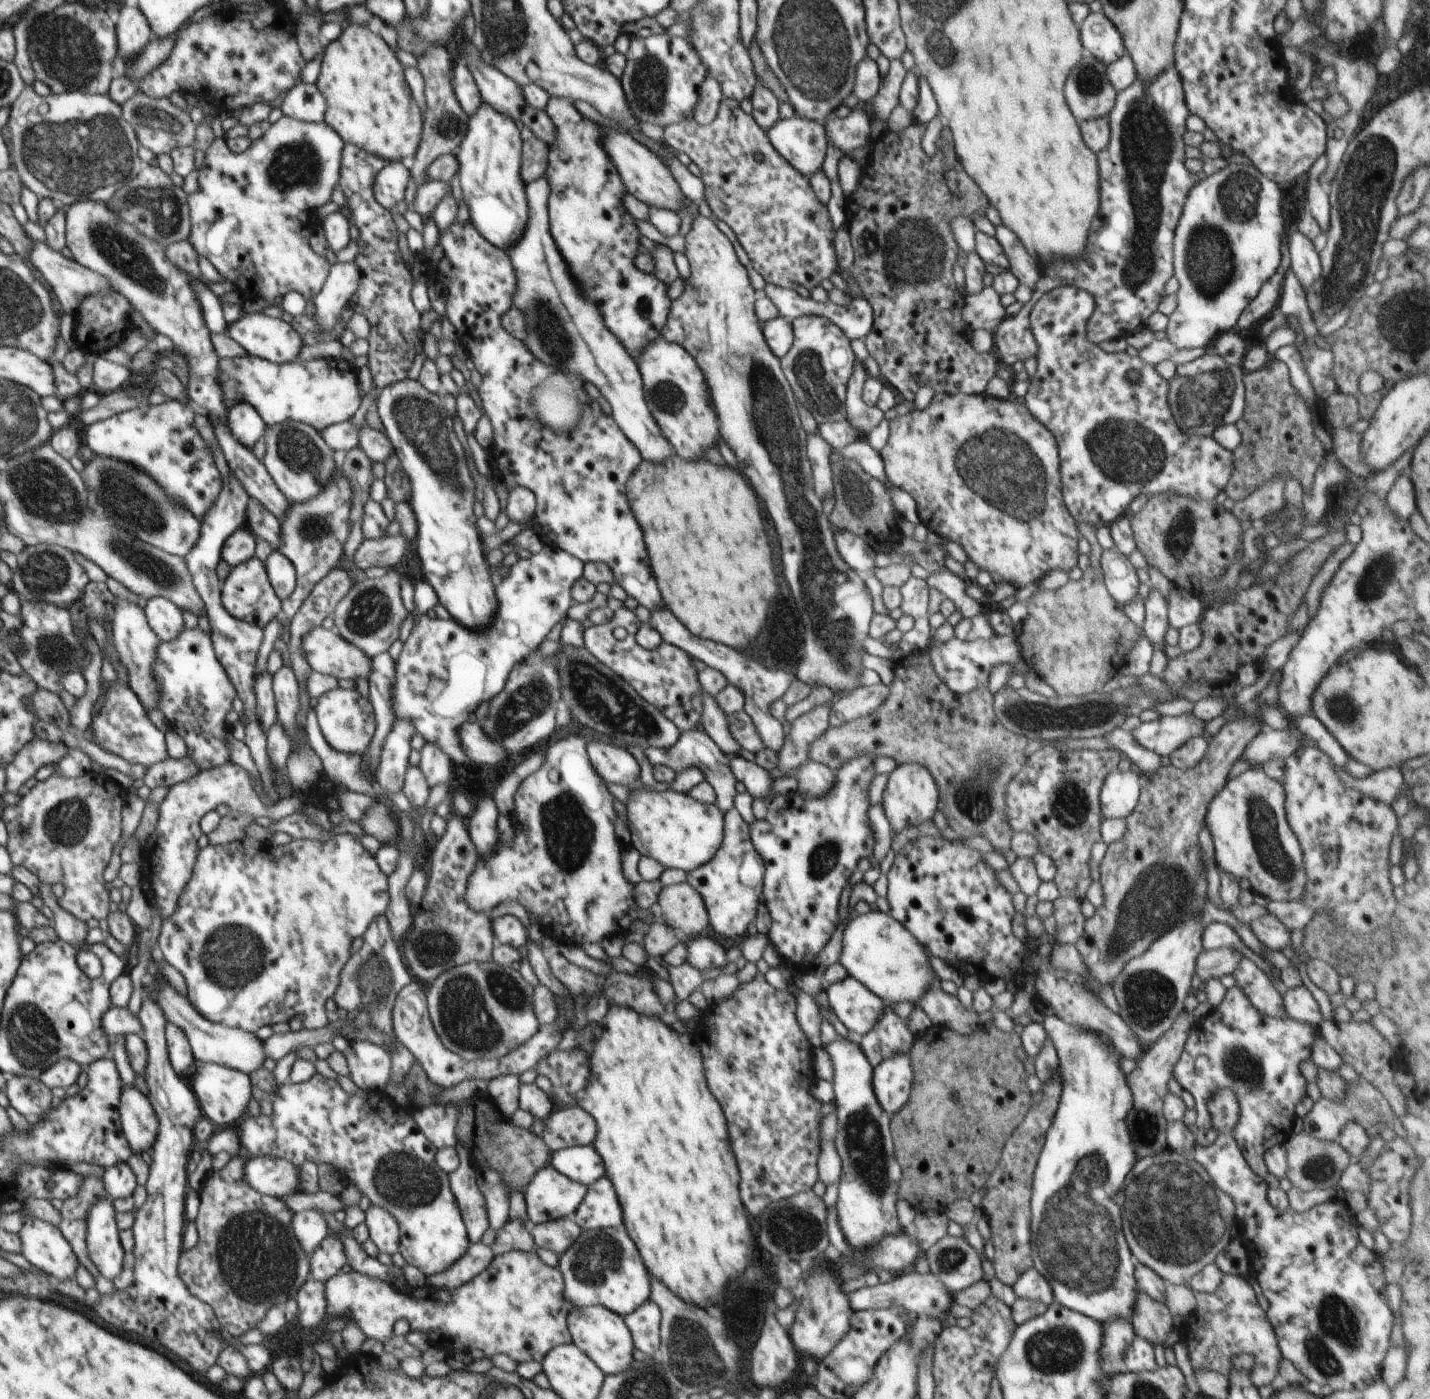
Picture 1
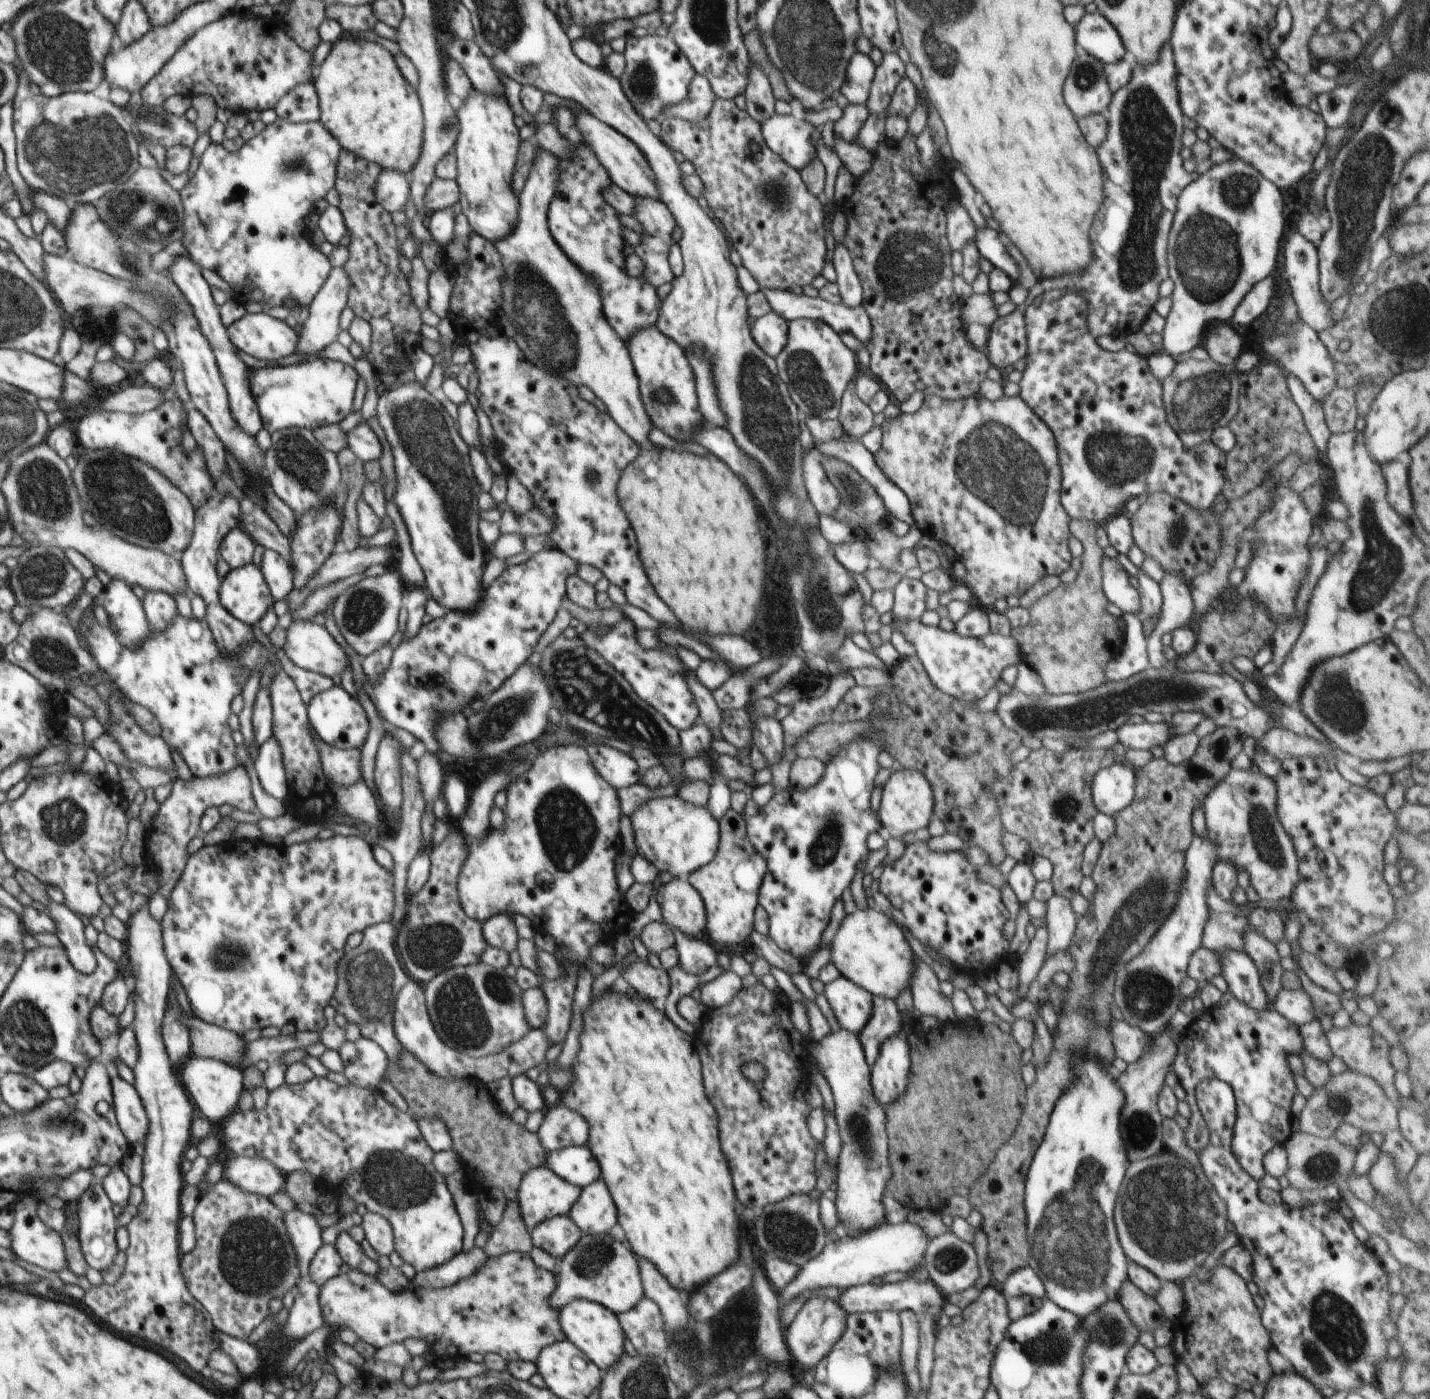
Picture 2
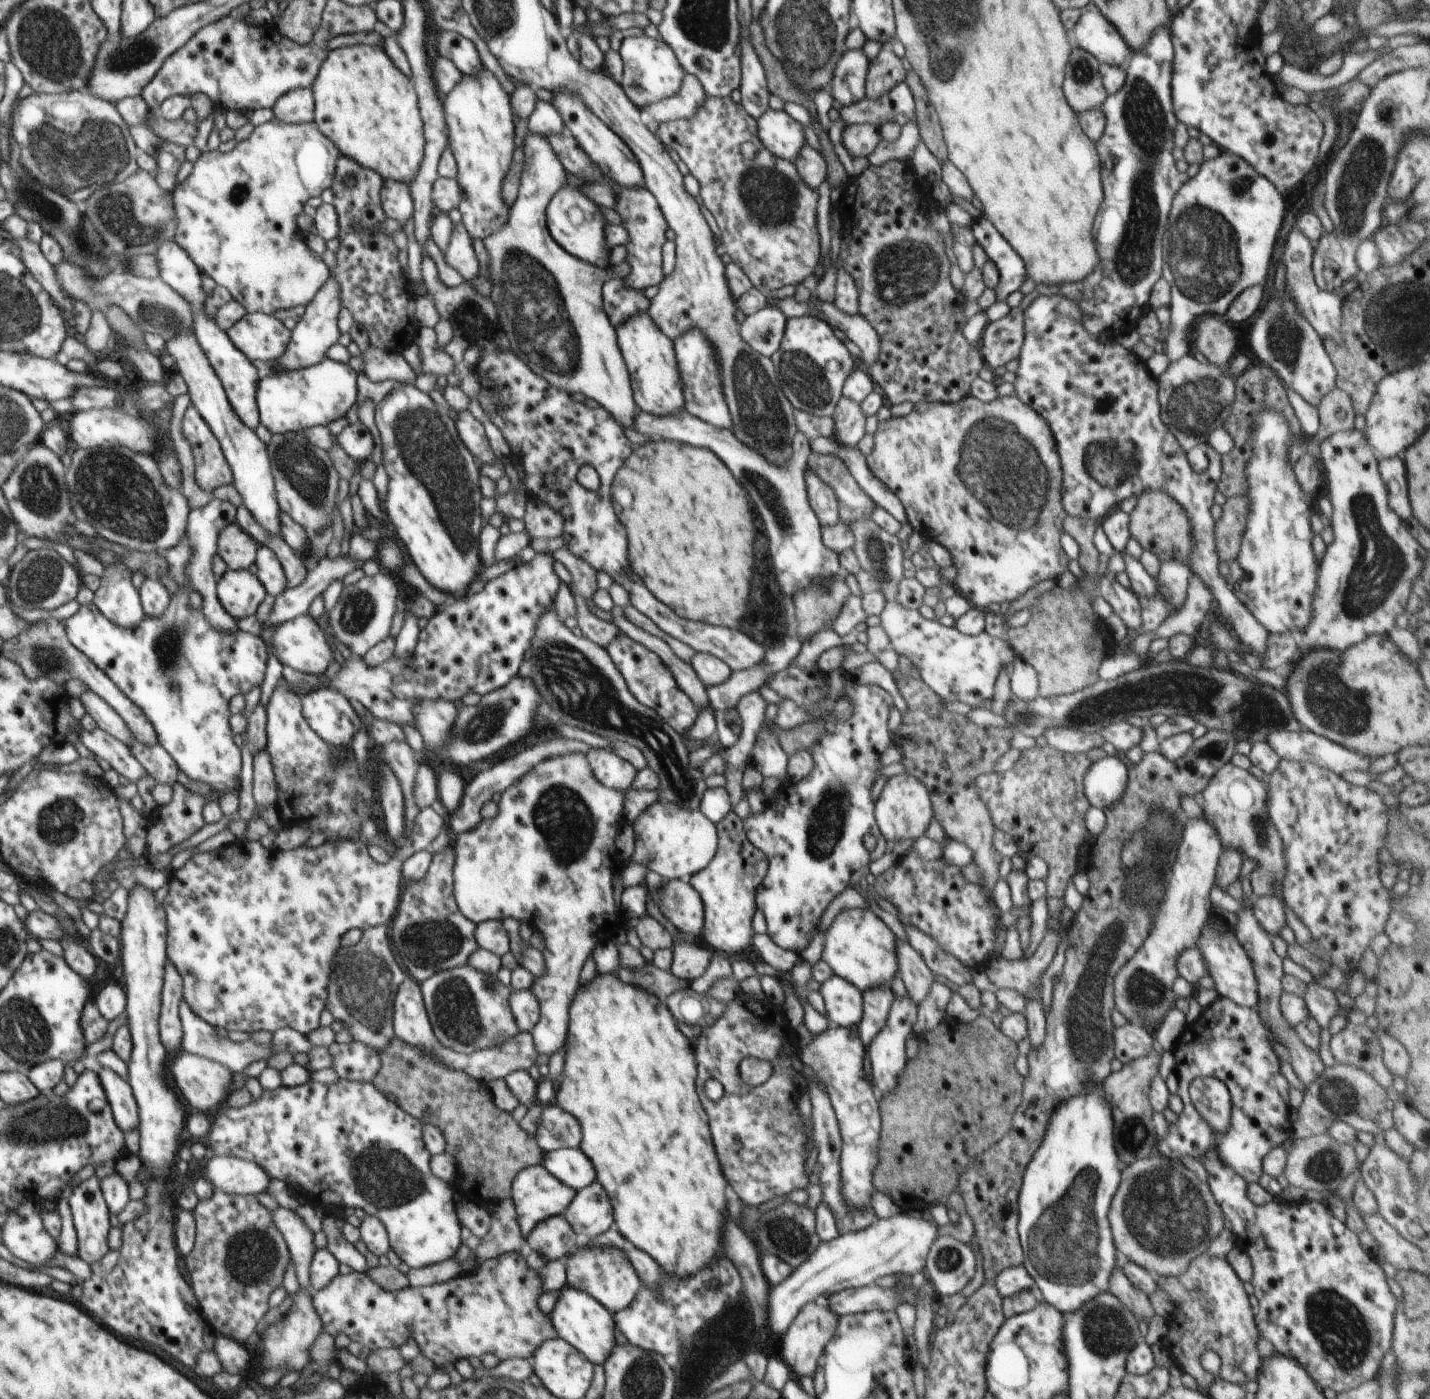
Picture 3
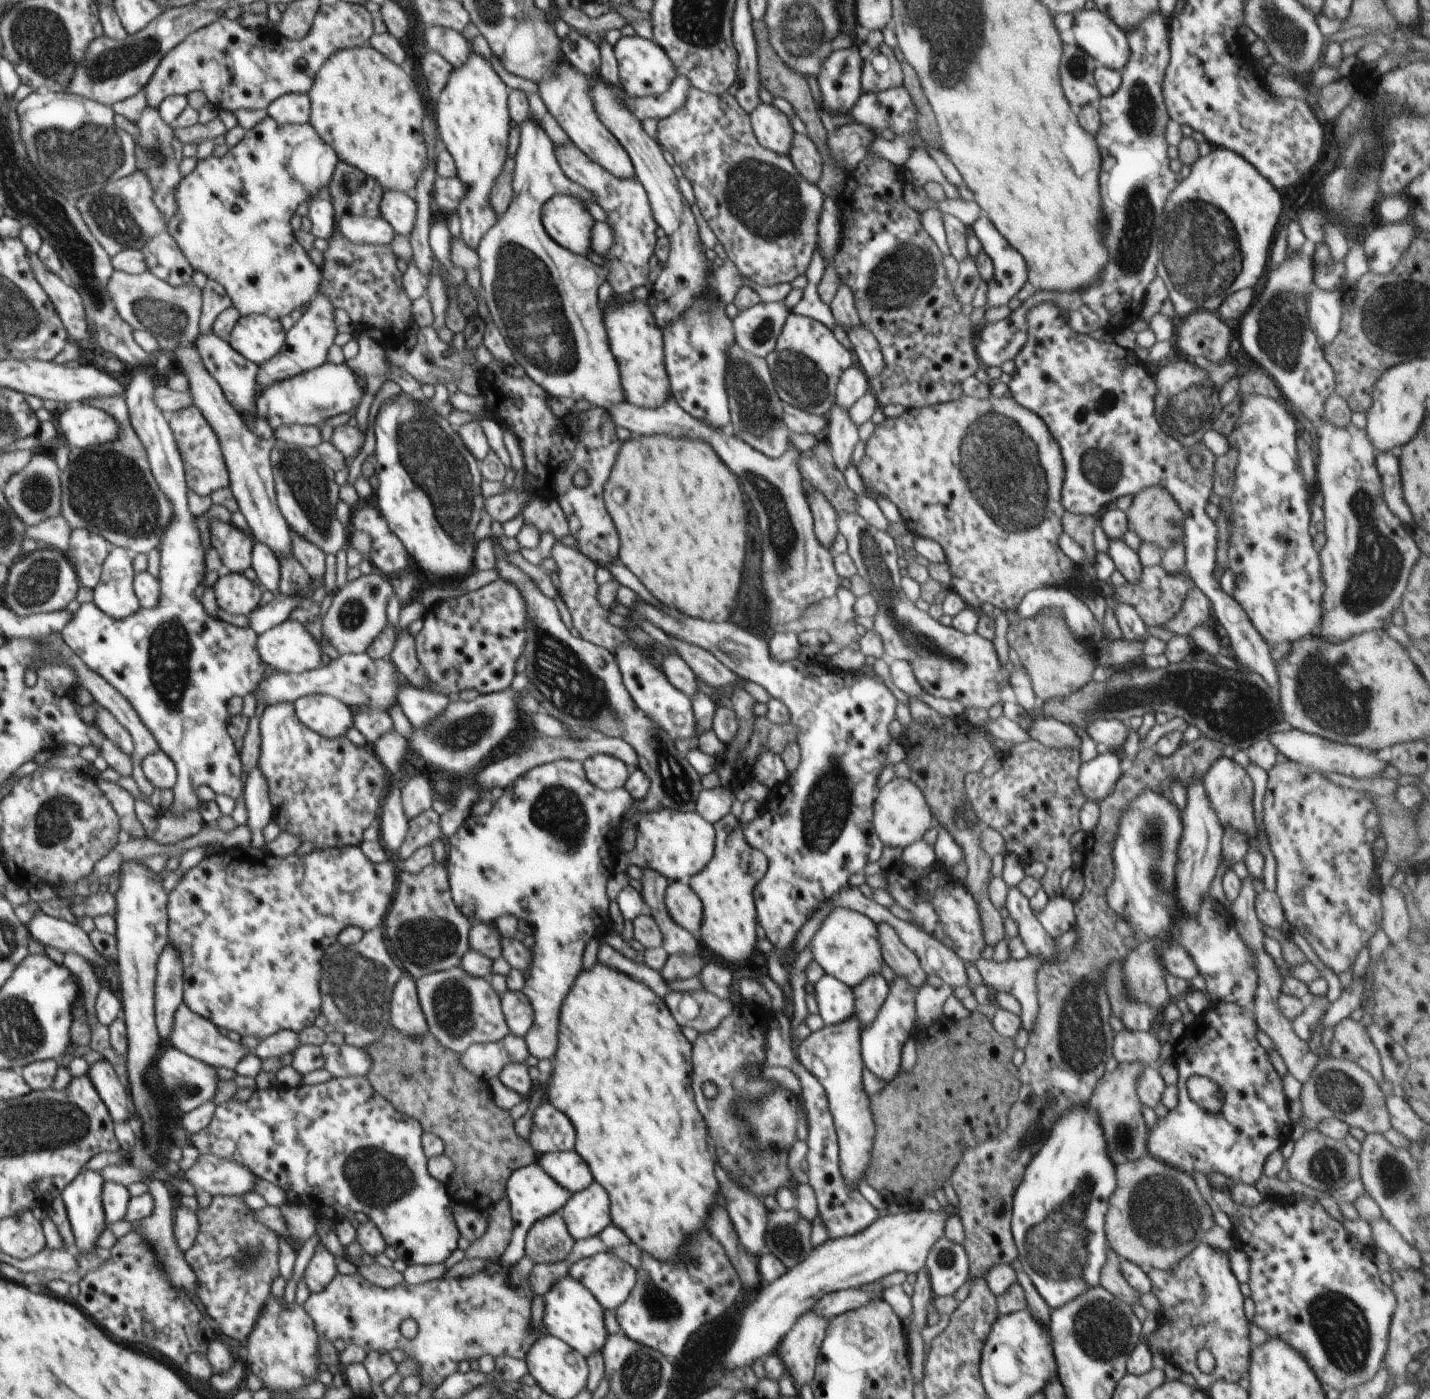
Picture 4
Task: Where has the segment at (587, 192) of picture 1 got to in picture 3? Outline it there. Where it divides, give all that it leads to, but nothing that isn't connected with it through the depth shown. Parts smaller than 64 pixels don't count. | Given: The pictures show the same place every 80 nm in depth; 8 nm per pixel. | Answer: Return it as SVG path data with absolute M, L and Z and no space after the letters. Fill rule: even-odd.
M567 174L567 176L570 184L562 186L546 206L545 216L548 231L552 239L568 254L599 268L608 268L608 254L612 249L606 244L606 236L604 236L604 228L608 224L604 219L604 214L599 206L580 192L580 186L586 183L572 174ZM612 279L602 288L603 308L608 314L612 326L624 324L624 320L647 312L650 308L650 300L646 298L643 290L626 288L622 279Z

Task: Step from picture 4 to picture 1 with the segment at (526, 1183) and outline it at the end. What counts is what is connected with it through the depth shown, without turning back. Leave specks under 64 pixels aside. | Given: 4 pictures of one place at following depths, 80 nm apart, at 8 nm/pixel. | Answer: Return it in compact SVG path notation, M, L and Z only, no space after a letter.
M550 1164L541 1168L523 1190L529 1225L574 1216L588 1189Z

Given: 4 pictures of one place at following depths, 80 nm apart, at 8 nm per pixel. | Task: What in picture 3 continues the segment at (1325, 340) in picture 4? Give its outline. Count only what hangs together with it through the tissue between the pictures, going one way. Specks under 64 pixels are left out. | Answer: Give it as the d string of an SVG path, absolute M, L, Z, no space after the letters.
M1292 228L1286 238L1284 252L1282 252L1282 262L1284 268L1286 268L1286 285L1290 294L1292 294L1292 299L1296 302L1296 306L1298 306L1298 310L1310 322L1314 331L1322 339L1334 338L1336 340L1341 331L1343 304L1338 293L1322 291L1316 285L1314 274L1312 274L1312 254L1314 250L1314 244L1304 234L1300 234L1298 228Z

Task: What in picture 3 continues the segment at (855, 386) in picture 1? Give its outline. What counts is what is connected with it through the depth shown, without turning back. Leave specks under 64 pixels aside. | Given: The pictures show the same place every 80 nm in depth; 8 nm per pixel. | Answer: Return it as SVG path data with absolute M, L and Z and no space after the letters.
M841 397L836 404L836 409L832 412L833 439L844 448L857 447L858 442L865 436L866 419L860 403Z

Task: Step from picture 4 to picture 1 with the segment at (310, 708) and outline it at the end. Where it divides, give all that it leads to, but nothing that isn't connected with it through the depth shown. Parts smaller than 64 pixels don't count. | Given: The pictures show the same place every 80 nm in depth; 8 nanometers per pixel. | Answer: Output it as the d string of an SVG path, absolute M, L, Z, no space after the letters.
M338 686L335 689L321 694L317 700L318 703L314 710L316 711L317 721L326 742L335 751L362 756L367 751L368 745L375 733L375 726L377 725L375 721L375 710L370 699L361 696L356 690L344 689Z

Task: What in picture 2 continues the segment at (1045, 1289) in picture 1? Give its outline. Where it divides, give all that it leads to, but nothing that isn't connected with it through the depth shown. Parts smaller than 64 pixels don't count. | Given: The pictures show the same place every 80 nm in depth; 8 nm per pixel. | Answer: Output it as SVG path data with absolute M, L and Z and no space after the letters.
M1029 1266L1014 1270L1000 1285L1000 1290L1006 1299L1026 1295L1039 1299L1046 1297L1044 1283Z

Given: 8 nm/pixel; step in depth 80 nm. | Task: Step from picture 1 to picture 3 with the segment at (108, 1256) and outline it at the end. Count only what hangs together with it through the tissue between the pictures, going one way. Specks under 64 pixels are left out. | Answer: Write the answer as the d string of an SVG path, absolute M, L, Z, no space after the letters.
M96 1175L82 1181L72 1190L72 1196L67 1199L72 1212L72 1222L76 1230L78 1240L78 1252L76 1257L84 1260L88 1265L100 1262L108 1248L108 1232L110 1232L110 1206L104 1201L102 1192L102 1180Z

